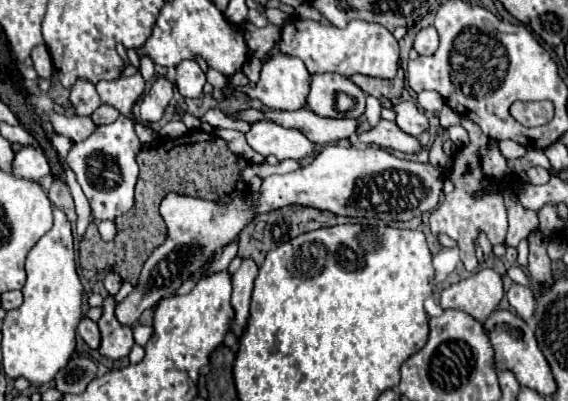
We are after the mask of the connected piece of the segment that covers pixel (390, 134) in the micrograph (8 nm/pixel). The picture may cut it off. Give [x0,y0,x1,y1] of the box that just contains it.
[358,121,422,153]

